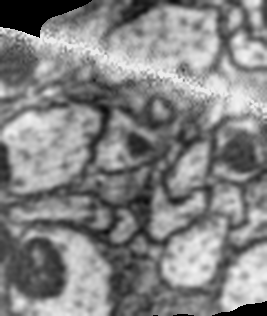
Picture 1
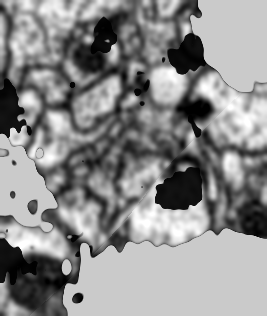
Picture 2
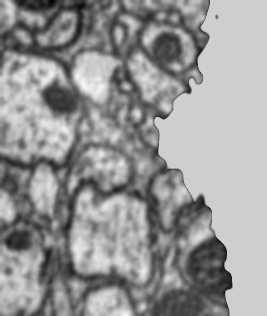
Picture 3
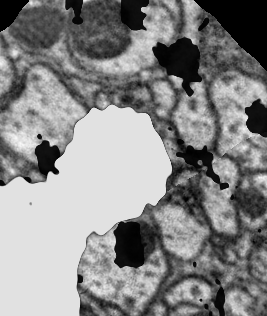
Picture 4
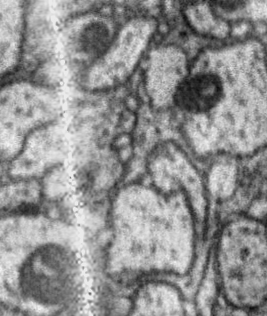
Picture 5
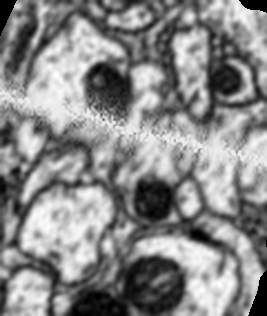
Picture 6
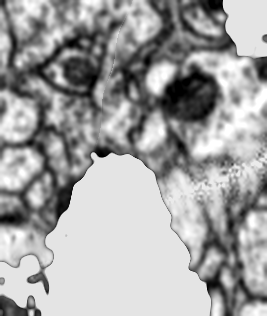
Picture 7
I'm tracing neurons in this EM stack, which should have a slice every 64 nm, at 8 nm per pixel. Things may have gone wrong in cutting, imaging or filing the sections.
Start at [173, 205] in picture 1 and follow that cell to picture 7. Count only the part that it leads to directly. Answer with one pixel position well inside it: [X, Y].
[19, 165]

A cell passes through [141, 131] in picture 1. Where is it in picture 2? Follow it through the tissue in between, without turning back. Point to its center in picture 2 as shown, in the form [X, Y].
[141, 174]

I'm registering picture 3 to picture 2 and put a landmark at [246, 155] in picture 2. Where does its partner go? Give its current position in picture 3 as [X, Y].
[30, 168]

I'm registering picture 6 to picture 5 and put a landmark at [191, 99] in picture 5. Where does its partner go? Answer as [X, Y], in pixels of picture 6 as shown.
[111, 95]

